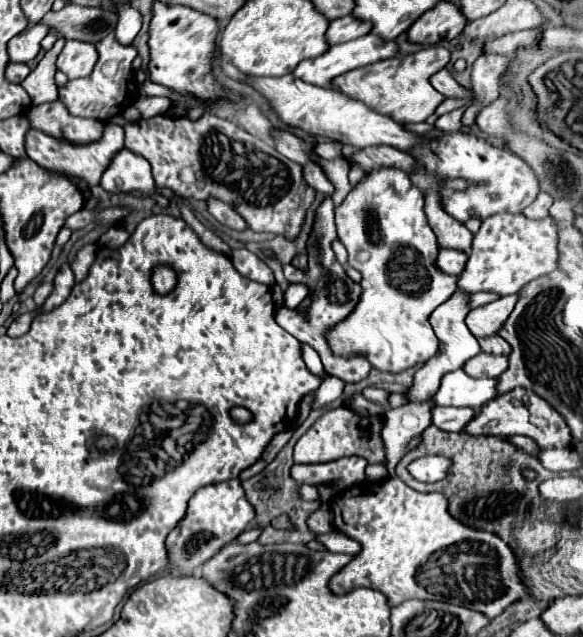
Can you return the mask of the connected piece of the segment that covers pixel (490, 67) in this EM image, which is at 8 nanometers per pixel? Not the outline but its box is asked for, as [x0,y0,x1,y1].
[462,54,512,126]

